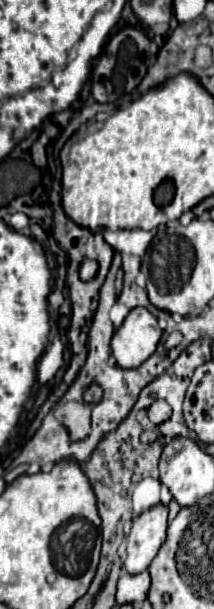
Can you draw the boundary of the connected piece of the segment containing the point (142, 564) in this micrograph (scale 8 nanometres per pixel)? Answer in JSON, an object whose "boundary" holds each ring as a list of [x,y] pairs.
{"boundary":[[[162,504],[150,508],[134,520],[132,530],[128,534],[126,560],[122,562],[122,568],[128,574],[140,574],[148,570],[150,562],[156,558],[160,546],[166,540],[166,528],[168,508]]]}

